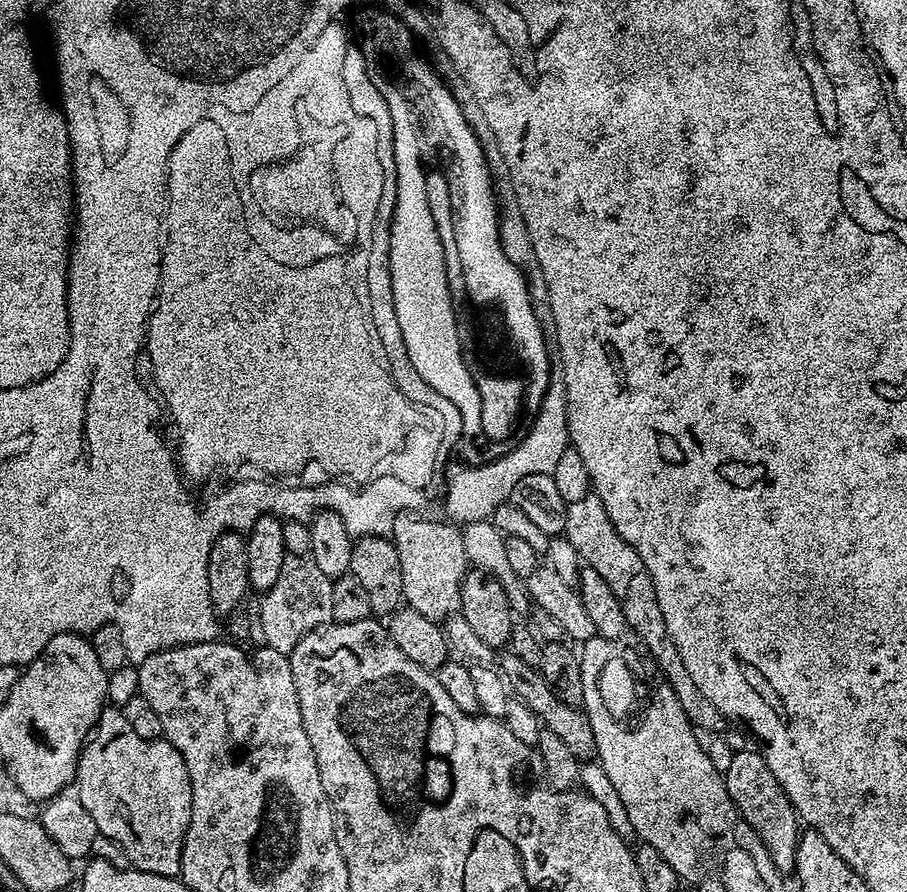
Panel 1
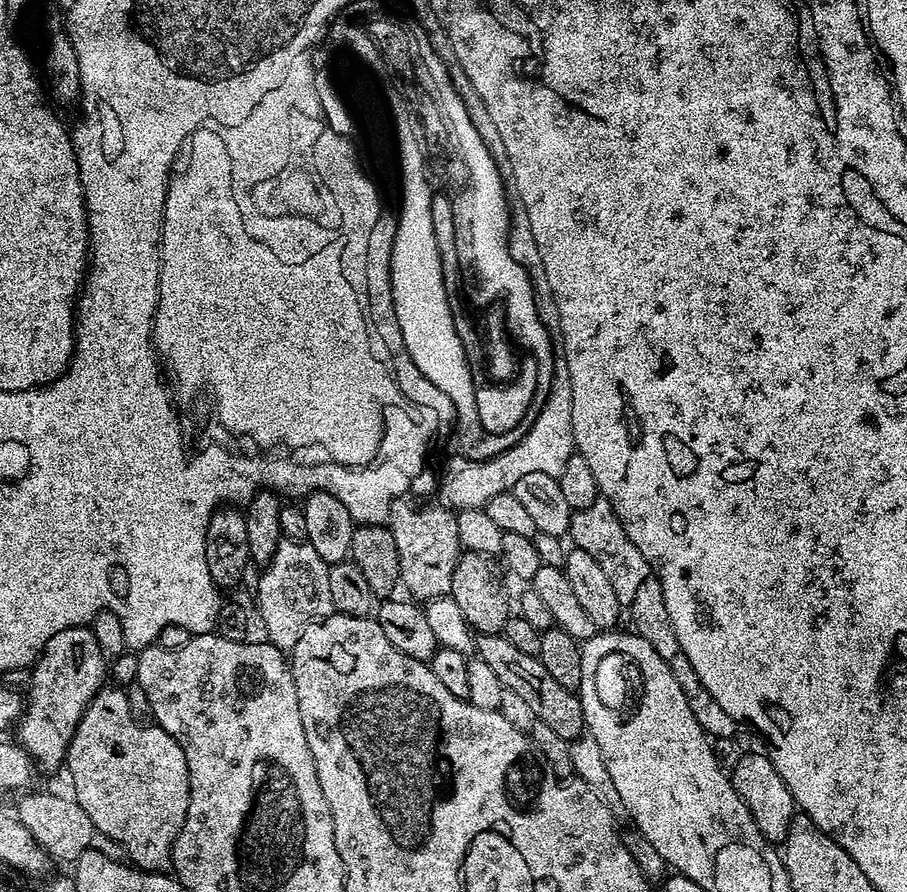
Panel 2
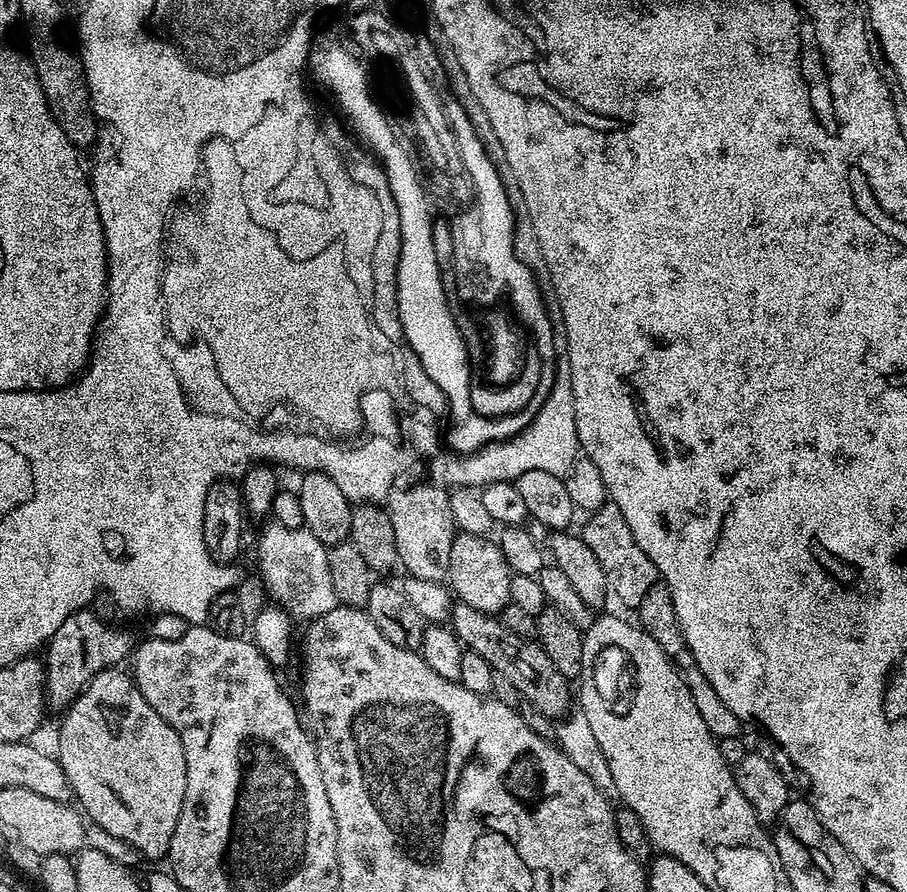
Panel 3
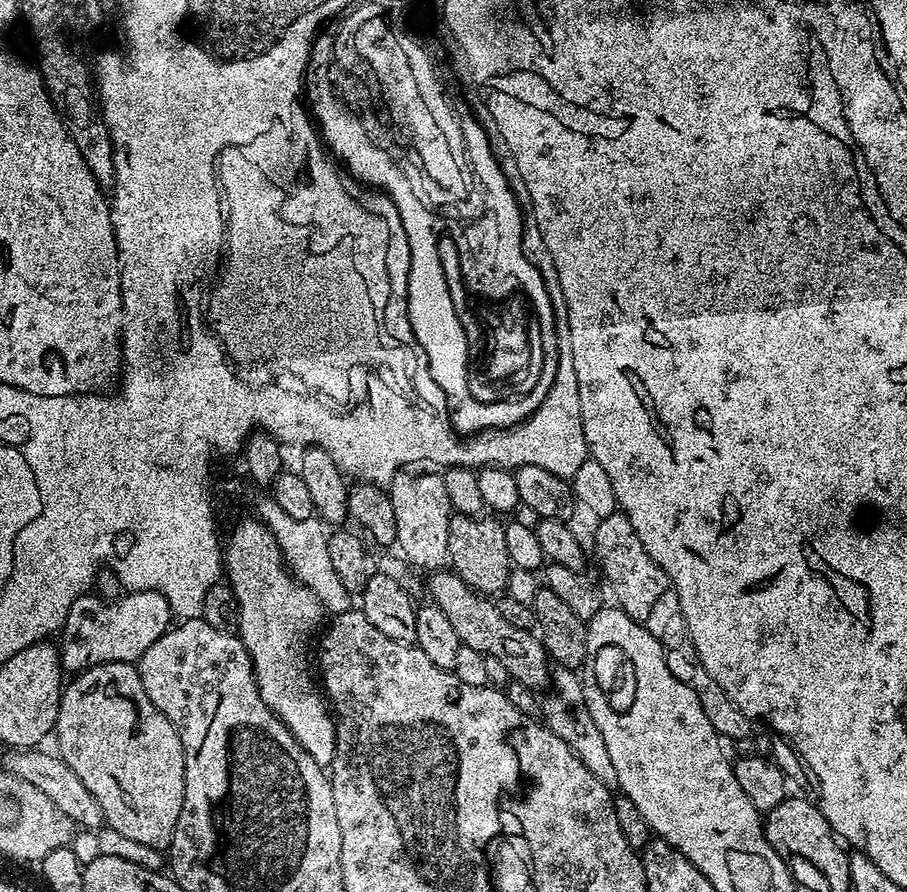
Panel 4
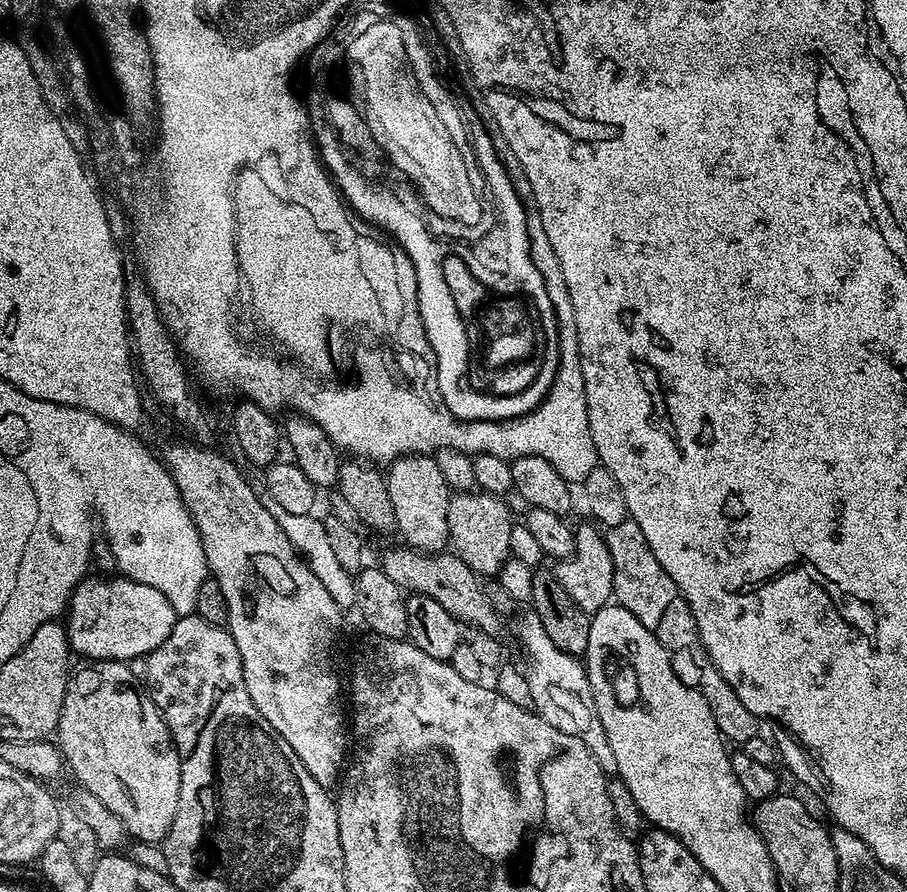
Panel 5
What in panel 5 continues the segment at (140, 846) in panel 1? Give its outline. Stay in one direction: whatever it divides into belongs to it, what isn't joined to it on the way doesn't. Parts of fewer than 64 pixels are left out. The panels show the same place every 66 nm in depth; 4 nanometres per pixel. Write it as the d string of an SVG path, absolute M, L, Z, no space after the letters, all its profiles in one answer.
M94 660L81 665L68 677L62 718L54 733L60 755L70 772L72 768L76 775L75 783L94 794L98 802L102 802L102 806L107 806L113 814L118 814L133 841L160 844L170 826L174 826L174 814L178 814L178 794L182 790L182 766L176 743L172 741L162 714L125 661Z

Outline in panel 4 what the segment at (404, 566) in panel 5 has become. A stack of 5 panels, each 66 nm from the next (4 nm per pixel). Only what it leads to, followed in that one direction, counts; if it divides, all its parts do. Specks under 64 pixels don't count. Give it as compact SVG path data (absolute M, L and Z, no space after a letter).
M436 570L426 580L426 592L431 603L436 604L446 614L450 626L454 626L461 645L473 648L502 662L509 677L533 690L547 689L550 684L550 661L548 651L535 631L518 629L513 623L506 622L489 597L476 592L456 572Z

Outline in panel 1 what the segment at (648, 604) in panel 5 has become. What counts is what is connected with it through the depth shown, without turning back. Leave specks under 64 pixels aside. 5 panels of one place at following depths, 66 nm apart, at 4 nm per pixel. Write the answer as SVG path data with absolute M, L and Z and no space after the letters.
M589 494L586 498L578 498L578 502L566 507L566 526L563 535L568 536L568 544L584 559L583 563L589 568L598 570L603 580L614 590L614 594L623 597L634 574L642 570L642 565L634 546L614 530L614 522L610 522L610 514L606 514L606 506L602 506L602 498Z

